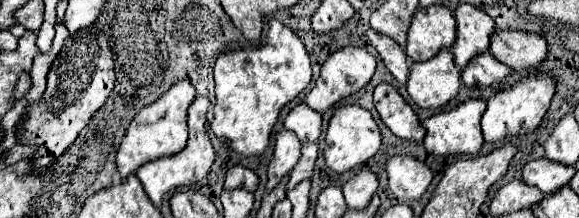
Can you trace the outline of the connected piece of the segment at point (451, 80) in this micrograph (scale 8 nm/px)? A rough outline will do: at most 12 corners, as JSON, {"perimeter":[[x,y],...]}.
{"perimeter":[[450,48],[410,66],[406,88],[420,108],[442,108],[458,94]]}

